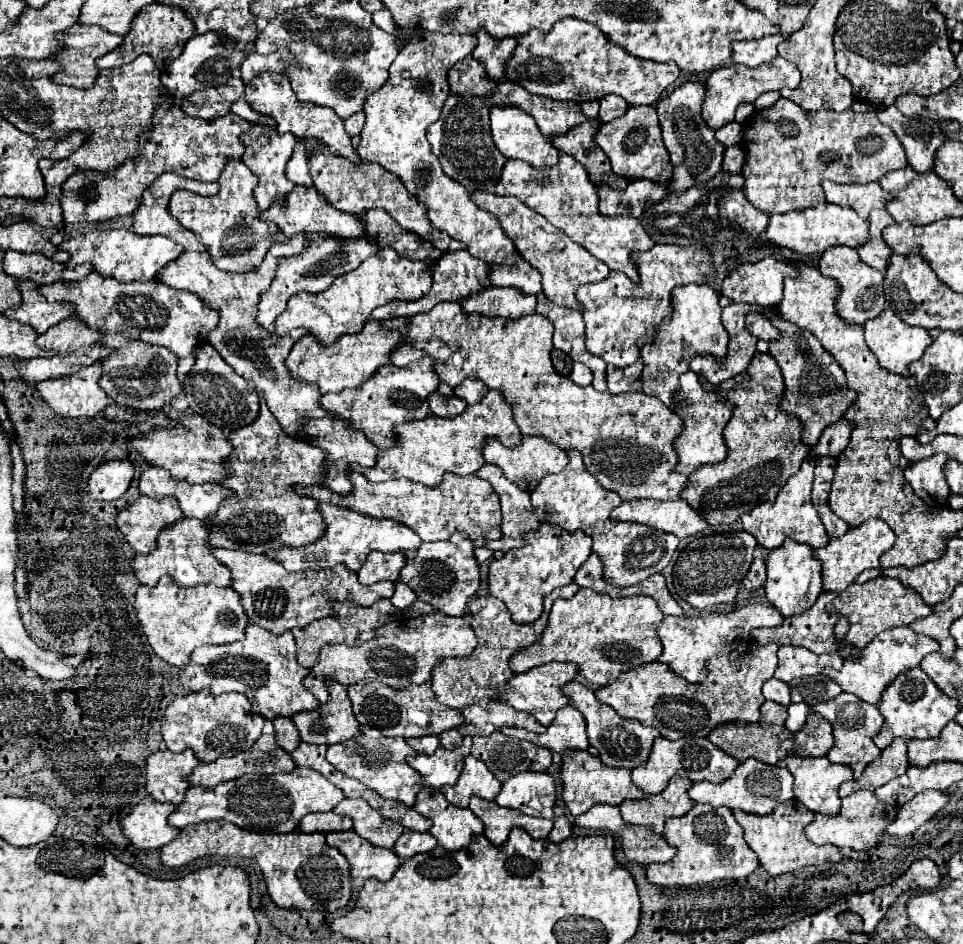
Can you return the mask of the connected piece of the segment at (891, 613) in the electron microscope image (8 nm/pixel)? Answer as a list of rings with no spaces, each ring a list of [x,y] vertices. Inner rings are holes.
[[[876,577],[870,579],[866,585],[850,585],[846,591],[824,591],[818,601],[802,615],[784,619],[784,625],[772,627],[772,629],[754,629],[752,639],[760,645],[766,643],[778,643],[778,645],[796,645],[806,647],[812,653],[840,653],[842,659],[850,659],[858,655],[870,639],[874,639],[880,631],[886,631],[890,627],[904,627],[910,625],[918,617],[928,617],[932,609],[912,591],[906,589],[900,581],[894,581],[890,577]],[[838,617],[846,617],[850,621],[850,633],[842,637],[846,643],[836,645],[836,637],[832,633],[834,625],[838,623]]]

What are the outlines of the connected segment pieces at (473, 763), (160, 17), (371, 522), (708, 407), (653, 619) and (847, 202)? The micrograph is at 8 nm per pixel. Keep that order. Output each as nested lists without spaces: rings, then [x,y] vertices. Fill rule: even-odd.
[[[466,757],[464,761],[464,771],[458,779],[458,783],[454,787],[442,787],[440,791],[444,793],[446,801],[450,805],[456,807],[468,807],[470,797],[480,797],[486,801],[494,801],[494,797],[498,795],[502,783],[490,773],[490,769],[486,765],[482,765],[482,761],[478,761],[476,757]]]
[[[152,3],[152,5],[144,7],[142,13],[138,13],[138,17],[132,21],[132,29],[124,37],[124,45],[120,45],[118,49],[114,49],[110,55],[100,57],[98,59],[98,67],[100,69],[120,67],[120,65],[126,65],[130,61],[134,61],[138,55],[148,53],[150,57],[154,57],[154,63],[158,65],[158,69],[166,69],[176,57],[182,55],[186,41],[190,37],[194,37],[194,35],[196,35],[194,23],[192,23],[190,17],[186,17],[186,13],[180,7]]]
[[[320,503],[318,511],[324,515],[326,521],[326,535],[318,539],[312,545],[306,545],[302,549],[278,549],[274,559],[282,561],[282,565],[288,571],[302,571],[302,569],[330,569],[334,565],[344,563],[350,567],[350,571],[358,571],[362,563],[366,561],[370,551],[382,551],[382,553],[394,553],[394,551],[414,551],[420,547],[422,539],[406,525],[390,519],[374,519],[362,513],[354,513],[352,509],[344,509],[330,503]]]
[[[686,371],[680,377],[678,397],[682,397],[682,401],[678,401],[676,413],[684,421],[684,433],[680,433],[678,441],[674,443],[676,449],[678,449],[678,457],[680,457],[680,461],[678,461],[678,473],[690,475],[700,465],[720,463],[722,459],[726,459],[728,447],[726,447],[726,441],[724,441],[724,427],[726,427],[726,423],[732,417],[732,409],[730,409],[730,405],[726,405],[726,397],[728,397],[728,391],[734,389],[734,385],[738,381],[742,381],[742,379],[746,381],[746,377],[736,377],[736,379],[726,381],[724,385],[720,385],[716,391],[706,391],[700,385],[700,379],[698,379],[696,373]],[[684,401],[688,401],[688,403],[684,403]]]
[[[580,589],[572,599],[556,599],[550,611],[550,619],[546,625],[546,633],[540,641],[536,641],[530,649],[518,651],[510,665],[516,673],[530,671],[532,667],[546,665],[550,661],[570,661],[580,667],[580,675],[594,685],[612,685],[620,673],[632,671],[638,665],[652,663],[662,655],[662,643],[658,639],[658,625],[664,619],[664,613],[658,609],[658,603],[652,597],[636,595],[636,597],[618,597],[612,599],[610,595],[596,593],[594,589]]]
[[[832,181],[822,183],[826,201],[840,207],[850,207],[858,211],[860,217],[868,217],[872,209],[884,207],[894,199],[894,193],[884,191],[876,181],[866,184],[837,184]]]

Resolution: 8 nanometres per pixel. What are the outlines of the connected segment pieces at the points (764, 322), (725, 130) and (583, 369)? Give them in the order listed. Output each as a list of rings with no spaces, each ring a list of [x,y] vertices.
[[[758,313],[746,315],[746,327],[750,329],[750,333],[752,333],[754,337],[758,337],[758,339],[762,339],[762,341],[766,341],[766,343],[778,341],[778,339],[782,337],[782,333],[780,333],[766,317],[758,317]]]
[[[732,121],[732,123],[724,125],[722,129],[718,129],[716,135],[718,135],[718,141],[720,141],[722,145],[726,145],[726,147],[728,147],[728,145],[742,143],[742,125],[736,123],[736,121]]]
[[[574,363],[570,379],[572,379],[576,385],[580,385],[580,387],[586,387],[586,385],[590,385],[590,383],[592,383],[592,371],[590,371],[586,365]]]

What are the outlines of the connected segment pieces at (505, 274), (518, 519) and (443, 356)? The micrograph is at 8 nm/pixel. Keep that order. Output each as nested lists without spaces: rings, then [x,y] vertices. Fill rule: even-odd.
[[[520,259],[518,265],[512,265],[512,267],[492,265],[490,281],[494,287],[518,287],[530,295],[542,293],[540,273],[534,271],[534,267],[530,267],[524,259]]]
[[[484,465],[478,473],[478,477],[486,479],[492,489],[500,497],[502,505],[502,539],[490,540],[486,547],[490,551],[510,551],[514,547],[522,547],[522,533],[536,531],[540,527],[540,519],[534,513],[534,507],[530,503],[530,493],[518,489],[512,481],[504,477],[504,473],[494,465]]]
[[[430,339],[430,341],[416,341],[414,343],[414,347],[416,349],[420,349],[420,351],[424,351],[424,353],[428,353],[432,359],[436,359],[436,361],[448,361],[450,359],[450,349],[448,349],[448,345],[444,343],[444,341],[440,341],[440,339]]]

